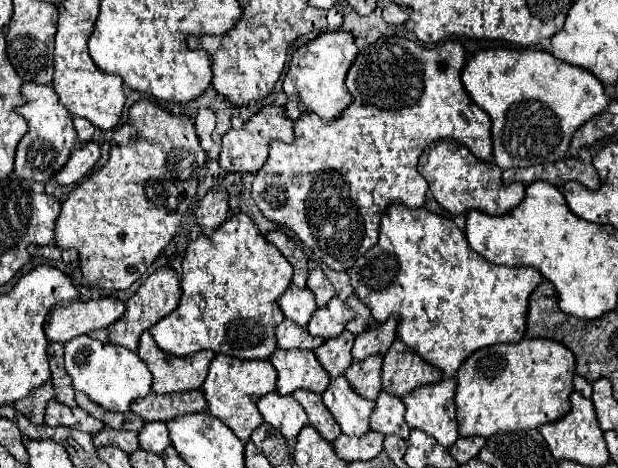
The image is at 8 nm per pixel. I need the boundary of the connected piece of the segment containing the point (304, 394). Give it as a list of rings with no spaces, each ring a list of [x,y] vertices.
[[[298,389],[298,391],[294,391],[292,397],[304,407],[304,411],[308,413],[310,425],[320,433],[322,439],[332,443],[342,433],[338,423],[332,417],[332,413],[328,411],[328,407],[322,403],[322,395],[310,393],[306,389]]]

